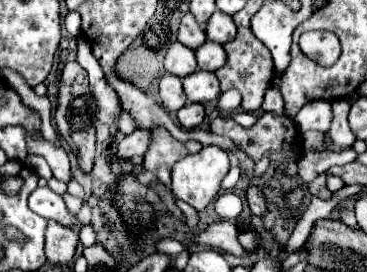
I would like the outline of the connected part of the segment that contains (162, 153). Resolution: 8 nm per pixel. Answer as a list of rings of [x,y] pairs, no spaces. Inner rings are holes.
[[[154,125],[150,129],[150,145],[144,153],[144,169],[152,171],[166,187],[170,187],[170,169],[186,155],[198,153],[202,145],[198,141],[178,141],[164,127]]]

